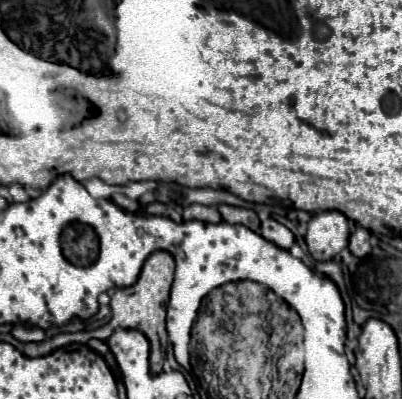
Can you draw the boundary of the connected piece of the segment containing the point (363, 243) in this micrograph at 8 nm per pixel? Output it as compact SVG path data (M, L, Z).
M355 226L353 234L351 234L351 238L349 238L349 250L351 250L351 252L353 252L355 256L359 256L359 258L367 256L367 254L371 252L371 244L369 244L369 236L371 236L371 232L369 232L367 228L361 228L361 226Z

